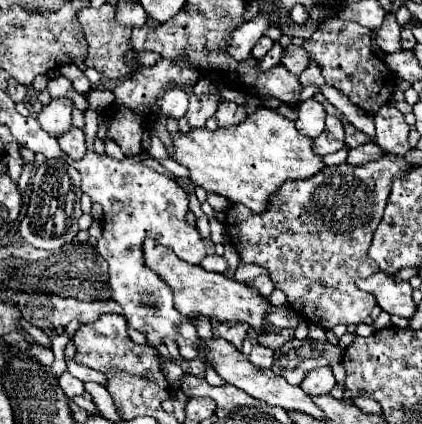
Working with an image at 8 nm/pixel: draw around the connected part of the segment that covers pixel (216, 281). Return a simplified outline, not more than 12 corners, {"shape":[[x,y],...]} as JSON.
{"shape":[[145,240],[145,264],[183,316],[269,330],[269,298]]}

